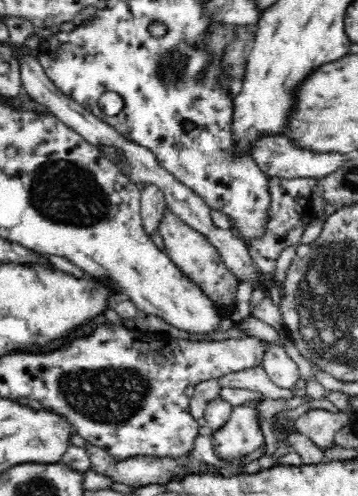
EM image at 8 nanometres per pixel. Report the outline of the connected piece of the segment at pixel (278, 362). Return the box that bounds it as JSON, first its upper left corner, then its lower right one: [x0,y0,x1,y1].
[263,343,303,389]

